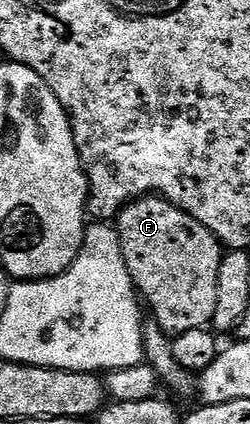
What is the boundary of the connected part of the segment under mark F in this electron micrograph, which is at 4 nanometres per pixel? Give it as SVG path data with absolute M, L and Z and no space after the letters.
M146 196L128 203L116 219L115 226L121 235L123 260L148 313L149 310L153 313L150 314L152 321L158 322L170 336L208 327L215 316L215 300L219 296L219 264L223 253L216 236L203 228L199 220L160 196Z

